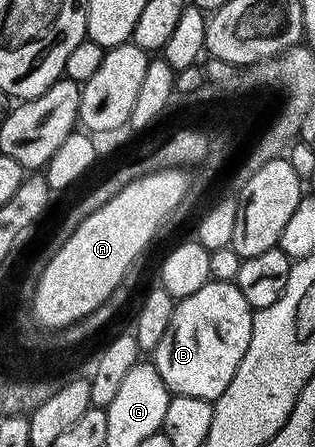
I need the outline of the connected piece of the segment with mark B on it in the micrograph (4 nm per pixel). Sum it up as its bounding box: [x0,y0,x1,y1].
[153,281,252,399]

